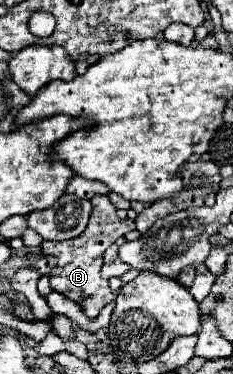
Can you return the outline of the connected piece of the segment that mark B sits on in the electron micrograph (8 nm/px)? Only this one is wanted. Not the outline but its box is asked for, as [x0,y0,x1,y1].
[40,196,136,320]

